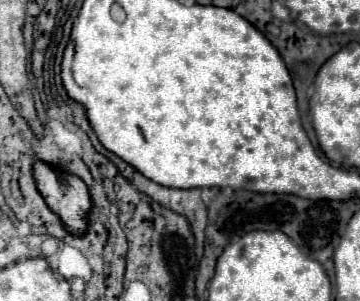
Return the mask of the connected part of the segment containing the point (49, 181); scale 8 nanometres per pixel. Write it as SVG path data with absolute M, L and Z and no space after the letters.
M43 161L33 163L33 175L39 193L47 205L61 217L67 231L81 235L87 229L87 213L91 209L91 197L87 185L71 173L53 169Z

